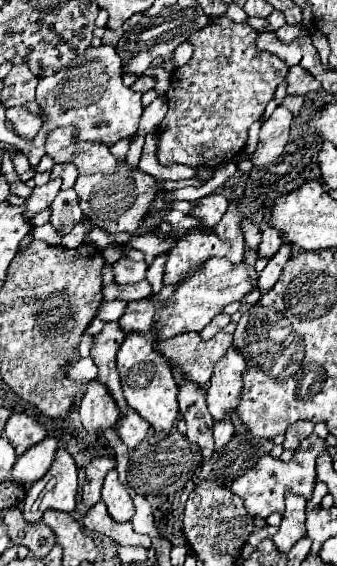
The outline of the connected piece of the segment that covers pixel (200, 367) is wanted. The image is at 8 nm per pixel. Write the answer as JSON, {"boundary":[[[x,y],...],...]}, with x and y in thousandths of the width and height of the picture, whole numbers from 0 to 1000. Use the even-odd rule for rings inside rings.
{"boundary":[[[546,588],[481,602],[469,610],[469,620],[493,627],[493,634],[516,641],[546,666],[599,687],[617,687],[629,648],[677,620],[682,610],[688,592],[671,588],[647,588],[623,602],[605,602],[588,588]]]}

